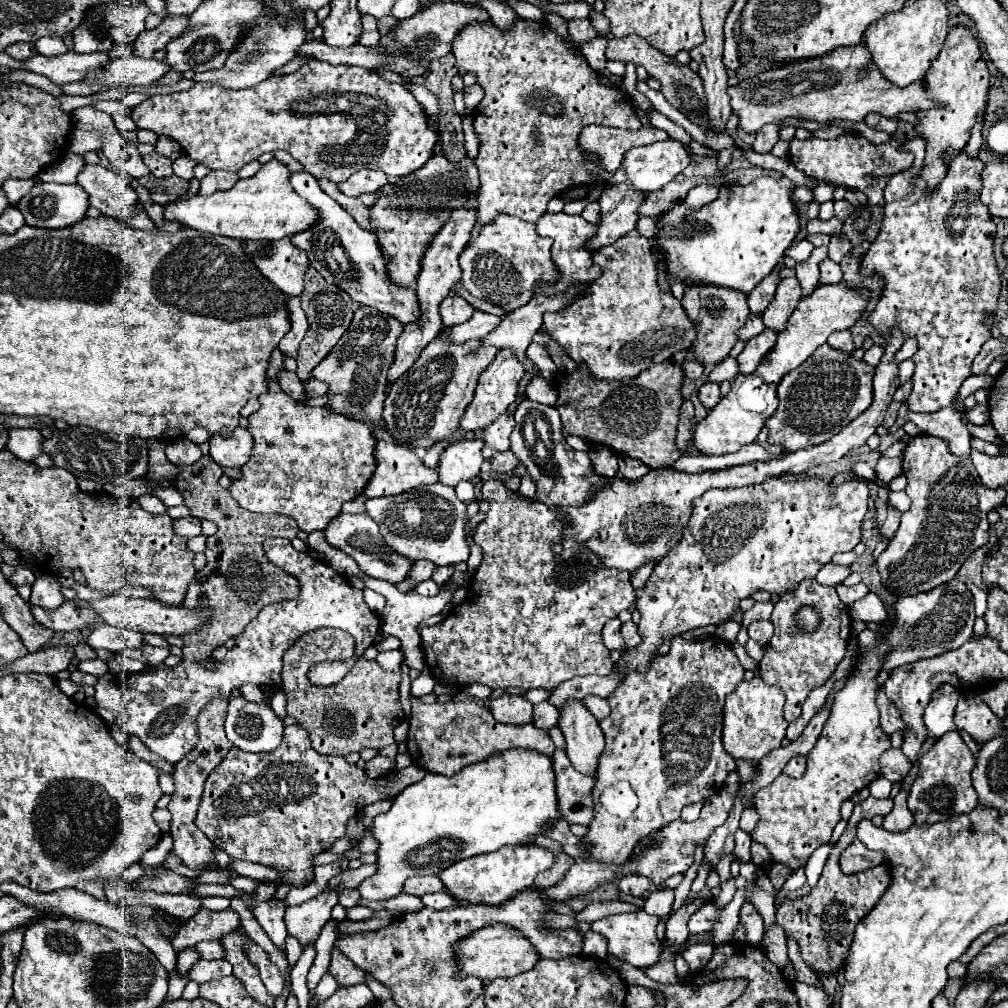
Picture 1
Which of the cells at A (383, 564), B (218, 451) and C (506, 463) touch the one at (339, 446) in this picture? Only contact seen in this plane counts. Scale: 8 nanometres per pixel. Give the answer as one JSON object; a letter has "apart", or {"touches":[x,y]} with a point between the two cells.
{"A":{"touches":[331,520]},"B":{"touches":[252,447]},"C":"apart"}

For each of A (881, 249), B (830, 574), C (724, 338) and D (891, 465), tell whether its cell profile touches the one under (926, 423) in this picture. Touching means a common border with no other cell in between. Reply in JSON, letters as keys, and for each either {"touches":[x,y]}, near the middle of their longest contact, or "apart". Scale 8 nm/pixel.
{"A":{"touches":[933,412]},"B":"apart","C":"apart","D":"apart"}

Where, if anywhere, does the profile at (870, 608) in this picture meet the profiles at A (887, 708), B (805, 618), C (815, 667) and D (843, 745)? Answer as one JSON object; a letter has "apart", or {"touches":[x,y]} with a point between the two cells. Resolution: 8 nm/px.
{"A":"apart","B":"apart","C":{"touches":[848,613]},"D":{"touches":[885,611]}}

